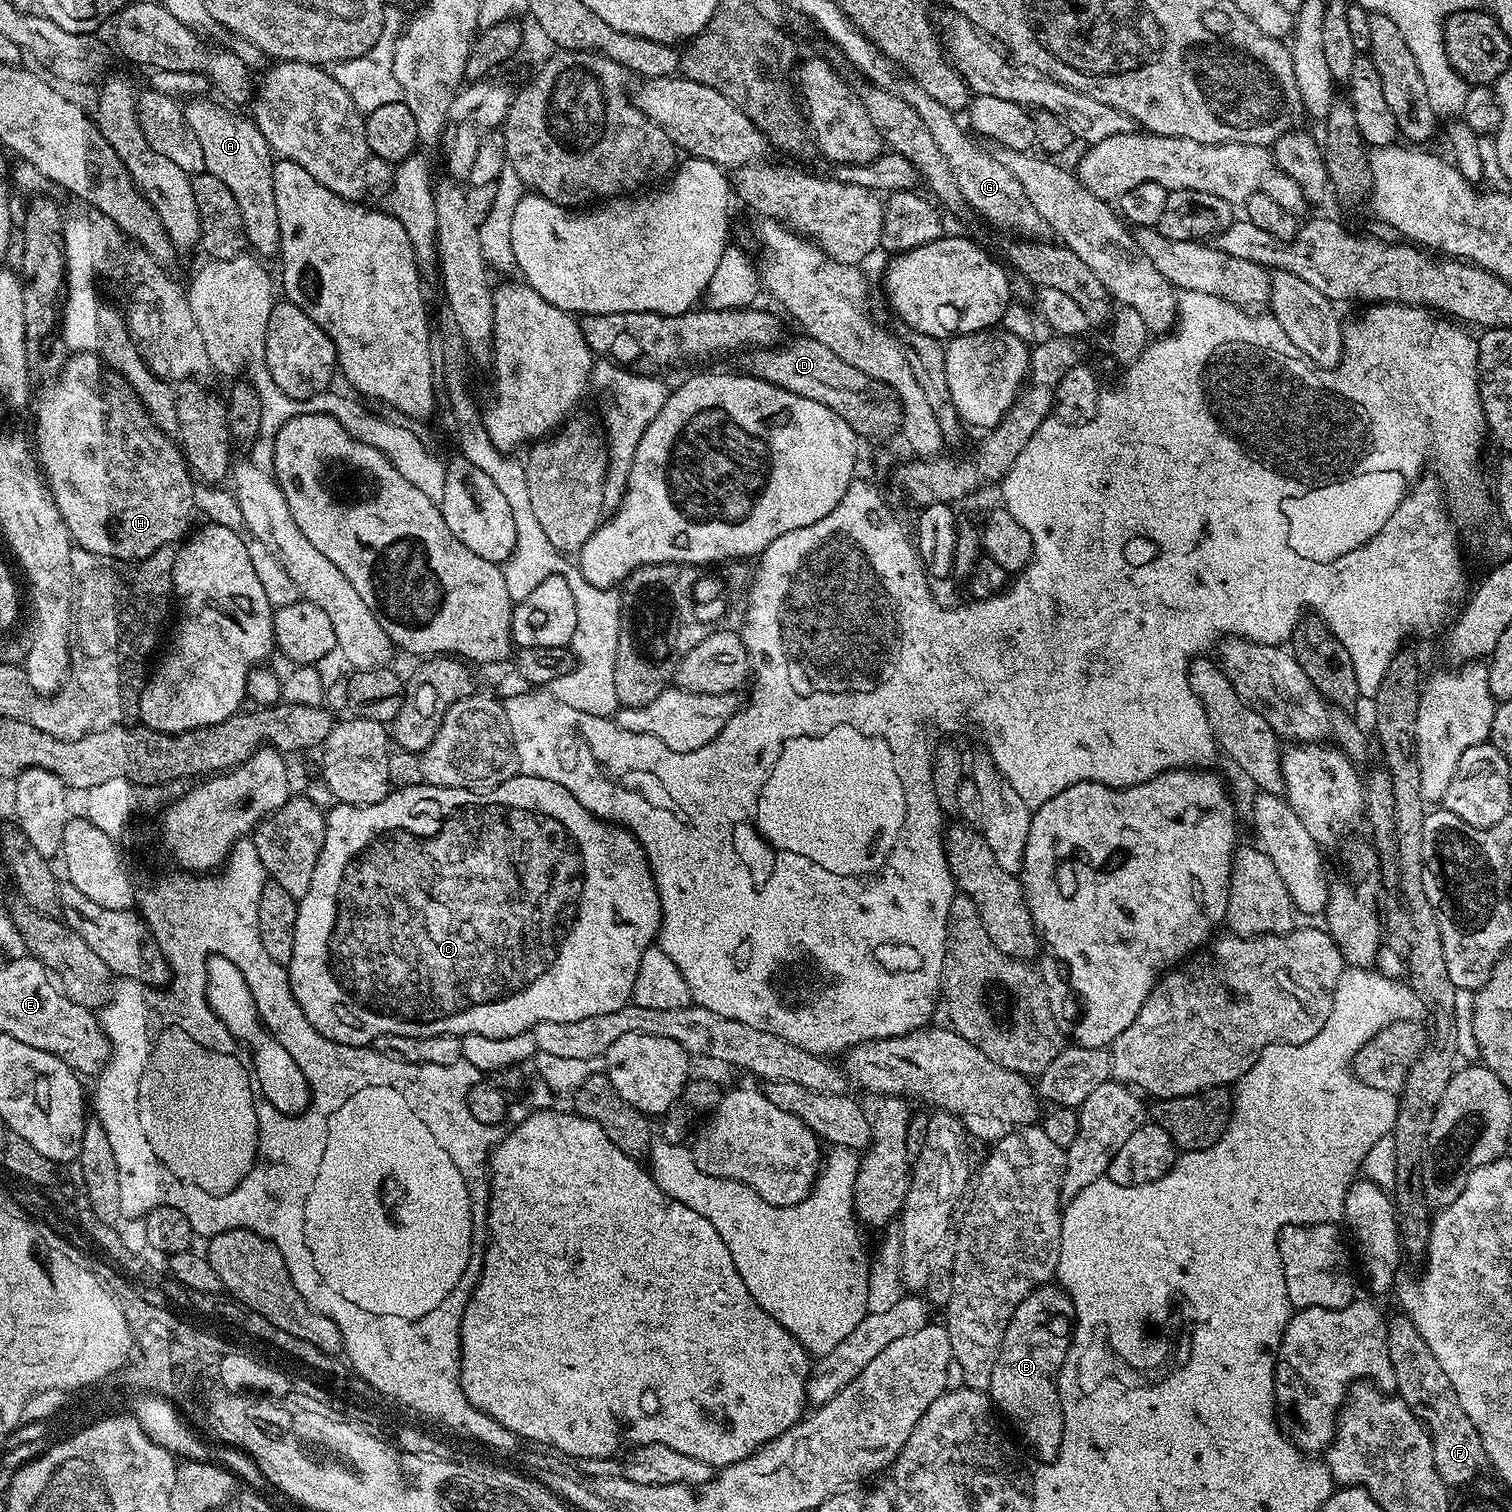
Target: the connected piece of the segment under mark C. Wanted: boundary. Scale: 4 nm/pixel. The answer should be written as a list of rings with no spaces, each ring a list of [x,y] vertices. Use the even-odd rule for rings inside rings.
[[[517,774],[517,775],[515,775],[515,776],[512,776],[512,777],[510,777],[510,778],[509,778],[509,779],[508,779],[508,780],[507,780],[507,781],[506,781],[506,782],[502,782],[502,783],[501,783],[501,784],[500,784],[500,785],[499,785],[499,786],[498,786],[498,787],[496,787],[496,788],[493,788],[493,789],[492,789],[492,791],[490,791],[490,792],[471,792],[471,791],[470,791],[470,790],[466,790],[466,789],[465,789],[465,788],[439,788],[439,787],[438,787],[438,786],[434,786],[434,785],[433,785],[433,784],[425,784],[425,783],[422,783],[422,784],[419,784],[419,785],[418,785],[418,786],[410,786],[410,787],[409,787],[409,788],[397,788],[397,789],[395,789],[395,790],[392,790],[392,791],[389,791],[389,794],[388,794],[388,796],[387,796],[387,797],[386,797],[386,799],[384,799],[384,800],[383,800],[383,801],[382,801],[382,802],[374,802],[374,803],[373,803],[373,804],[367,804],[367,805],[366,805],[366,806],[354,806],[354,805],[353,805],[353,804],[341,804],[341,803],[339,803],[339,802],[336,802],[336,803],[333,803],[333,804],[332,804],[332,805],[331,805],[331,807],[329,807],[329,808],[328,808],[328,809],[327,809],[327,812],[326,812],[326,819],[325,819],[325,821],[324,821],[324,841],[323,841],[323,842],[322,842],[322,850],[321,850],[321,851],[320,851],[320,853],[319,853],[319,854],[318,854],[318,862],[317,862],[317,863],[316,863],[316,865],[315,865],[315,866],[314,866],[314,874],[313,874],[313,875],[312,875],[312,877],[311,877],[311,878],[310,878],[310,890],[306,890],[306,894],[305,894],[305,895],[304,895],[304,896],[303,896],[303,898],[301,898],[301,899],[300,899],[300,900],[299,900],[299,902],[298,902],[298,903],[297,903],[297,905],[296,905],[296,921],[295,921],[295,922],[294,922],[294,954],[290,954],[290,962],[289,962],[289,963],[288,963],[288,964],[287,964],[287,966],[286,966],[286,967],[287,967],[287,969],[288,969],[288,981],[289,981],[289,982],[290,982],[290,990],[291,990],[291,991],[292,991],[292,993],[293,993],[293,994],[294,994],[294,998],[295,998],[295,999],[296,999],[296,1001],[297,1001],[297,1002],[298,1002],[298,1006],[299,1006],[299,1007],[300,1007],[300,1009],[301,1009],[301,1010],[302,1010],[302,1014],[303,1014],[303,1015],[304,1015],[304,1017],[305,1017],[305,1018],[306,1018],[306,1022],[310,1022],[310,1026],[314,1026],[314,1030],[318,1030],[318,1034],[322,1034],[322,1035],[323,1035],[323,1036],[325,1036],[325,1037],[326,1037],[326,1038],[330,1038],[330,1039],[331,1039],[331,1040],[333,1040],[333,1041],[334,1041],[334,1042],[338,1042],[338,1043],[339,1043],[339,1044],[354,1044],[354,1045],[357,1045],[357,1046],[368,1046],[368,1045],[371,1045],[371,1044],[372,1044],[372,1043],[373,1043],[373,1042],[376,1042],[376,1041],[379,1041],[379,1040],[380,1040],[380,1039],[381,1039],[381,1038],[383,1038],[383,1037],[385,1037],[385,1036],[407,1036],[407,1037],[408,1037],[408,1038],[430,1038],[430,1037],[431,1037],[431,1036],[437,1036],[437,1035],[438,1035],[438,1034],[446,1034],[446,1033],[447,1033],[447,1032],[449,1032],[449,1033],[450,1033],[450,1035],[452,1035],[452,1036],[459,1036],[459,1037],[461,1037],[461,1036],[465,1036],[465,1035],[466,1035],[466,1034],[482,1034],[482,1035],[483,1035],[483,1036],[485,1036],[485,1037],[486,1037],[486,1038],[510,1038],[510,1037],[511,1037],[511,1036],[513,1036],[513,1035],[514,1035],[514,1034],[522,1034],[522,1033],[523,1033],[523,1032],[526,1032],[526,1031],[529,1031],[529,1030],[531,1030],[531,1028],[533,1028],[533,1027],[534,1027],[534,1025],[536,1025],[536,1024],[537,1024],[537,1023],[538,1023],[538,1022],[578,1022],[578,1018],[590,1018],[590,1017],[592,1017],[592,1015],[593,1015],[593,1014],[610,1014],[610,1013],[612,1013],[612,1012],[613,1012],[613,1011],[614,1011],[614,1010],[622,1010],[622,1006],[626,1006],[626,1005],[627,1005],[627,1004],[628,1004],[628,1003],[629,1003],[629,1002],[630,1002],[630,1001],[631,1001],[631,998],[632,998],[632,991],[633,991],[633,990],[634,990],[634,978],[638,978],[638,962],[642,962],[642,954],[643,954],[643,953],[644,953],[644,952],[645,952],[645,950],[646,950],[646,949],[648,949],[648,948],[651,948],[651,947],[653,947],[653,944],[654,944],[654,941],[655,941],[655,940],[656,940],[656,939],[657,939],[657,936],[658,936],[658,933],[659,933],[659,930],[660,930],[660,899],[659,899],[659,898],[658,898],[658,890],[657,890],[657,889],[656,889],[656,883],[655,883],[655,882],[654,882],[654,878],[653,878],[653,877],[652,877],[652,871],[651,871],[651,870],[650,870],[650,866],[649,866],[649,865],[648,865],[648,859],[647,859],[647,858],[646,858],[646,854],[645,854],[645,853],[644,853],[644,847],[643,847],[643,846],[641,846],[641,845],[640,845],[640,843],[638,843],[638,841],[637,841],[637,840],[636,840],[636,838],[635,838],[635,836],[633,836],[633,835],[632,835],[632,833],[631,833],[631,832],[629,832],[629,831],[628,831],[628,829],[627,829],[627,828],[621,828],[621,827],[619,827],[619,826],[617,826],[617,825],[615,825],[615,824],[613,824],[613,823],[611,823],[611,822],[609,822],[609,821],[607,821],[607,820],[600,820],[600,819],[599,819],[599,818],[598,818],[598,817],[596,817],[596,816],[595,816],[595,815],[594,815],[594,814],[590,814],[590,810],[586,810],[586,809],[585,809],[585,808],[584,808],[584,807],[583,807],[583,806],[582,806],[582,802],[578,802],[578,798],[574,798],[574,794],[570,794],[570,790],[566,790],[566,786],[558,786],[558,782],[550,782],[550,781],[548,781],[548,780],[547,780],[547,779],[546,779],[546,778],[534,778],[534,777],[533,777],[533,776],[526,776],[526,775],[523,775],[523,774]]]

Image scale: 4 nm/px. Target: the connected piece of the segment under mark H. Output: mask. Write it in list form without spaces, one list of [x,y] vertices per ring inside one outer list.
[[[77,352],[69,357],[69,360],[64,364],[64,369],[57,374],[56,380],[50,381],[41,390],[40,397],[36,400],[34,452],[38,457],[39,467],[42,469],[42,475],[48,485],[48,491],[52,494],[52,501],[58,506],[58,510],[68,527],[68,532],[79,547],[99,556],[106,556],[111,561],[139,562],[145,560],[147,556],[154,554],[154,550],[175,545],[193,527],[192,511],[195,513],[198,508],[197,485],[194,483],[194,477],[188,464],[184,461],[184,454],[180,450],[179,443],[152,421],[150,414],[144,409],[143,402],[126,382],[126,378],[119,376],[113,368],[108,367],[104,361],[89,352]]]

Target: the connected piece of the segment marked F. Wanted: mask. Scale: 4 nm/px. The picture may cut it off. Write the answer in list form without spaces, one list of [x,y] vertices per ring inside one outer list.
[[[1403,1314],[1389,1315],[1388,1349],[1390,1350],[1390,1366],[1396,1379],[1395,1391],[1400,1399],[1410,1406],[1410,1410],[1428,1429],[1434,1446],[1434,1466],[1449,1486],[1468,1484],[1483,1468],[1486,1468],[1486,1457],[1482,1438],[1466,1418],[1466,1410],[1462,1410],[1462,1402],[1458,1402],[1458,1394],[1454,1394],[1454,1386],[1450,1386],[1450,1378],[1438,1366],[1438,1358],[1430,1354],[1430,1346],[1426,1346],[1426,1338],[1418,1334],[1414,1322]]]

